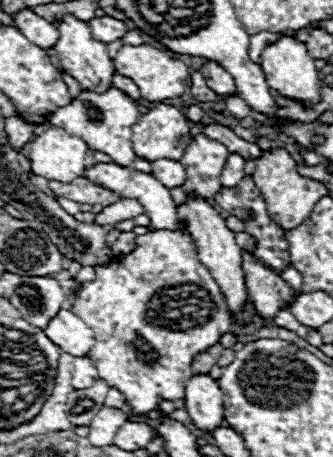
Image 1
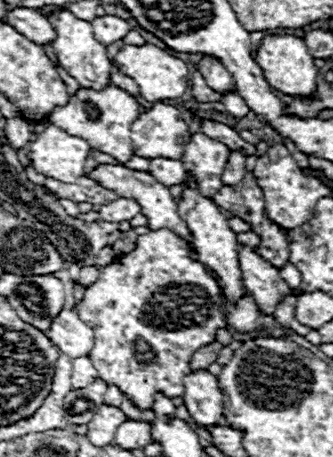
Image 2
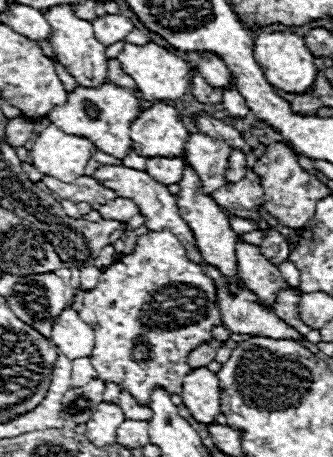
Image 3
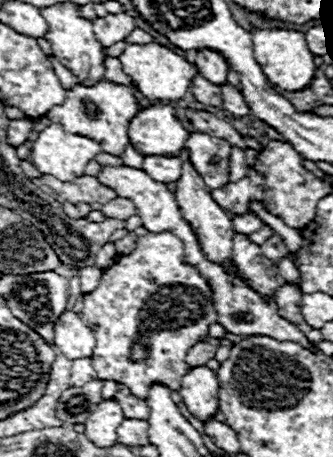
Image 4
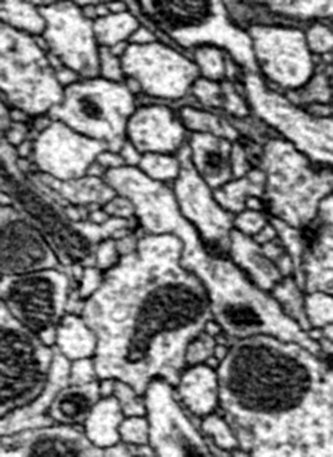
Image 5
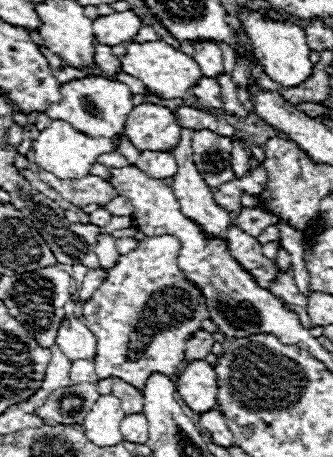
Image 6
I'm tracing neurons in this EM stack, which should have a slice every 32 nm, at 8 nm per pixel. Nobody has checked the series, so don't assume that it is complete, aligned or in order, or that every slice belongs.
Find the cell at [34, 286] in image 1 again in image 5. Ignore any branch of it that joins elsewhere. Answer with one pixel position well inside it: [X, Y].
[39, 299]

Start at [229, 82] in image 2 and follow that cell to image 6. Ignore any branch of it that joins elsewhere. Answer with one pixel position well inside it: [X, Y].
[208, 56]

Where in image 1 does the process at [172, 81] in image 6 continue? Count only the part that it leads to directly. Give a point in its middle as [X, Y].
[159, 77]

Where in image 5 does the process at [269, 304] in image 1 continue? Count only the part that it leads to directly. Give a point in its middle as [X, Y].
[248, 254]

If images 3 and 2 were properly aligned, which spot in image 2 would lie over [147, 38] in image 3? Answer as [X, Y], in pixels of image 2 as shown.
[147, 38]

